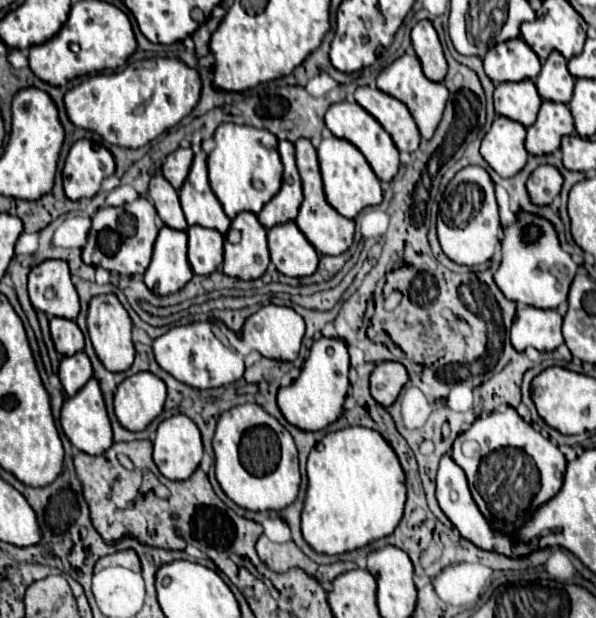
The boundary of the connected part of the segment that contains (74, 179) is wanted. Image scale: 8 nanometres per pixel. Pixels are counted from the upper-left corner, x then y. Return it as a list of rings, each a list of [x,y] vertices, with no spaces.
[[[79,139],[73,143],[65,167],[63,167],[63,187],[71,201],[91,199],[99,189],[101,181],[115,173],[115,159],[109,149],[91,143],[89,139]]]

